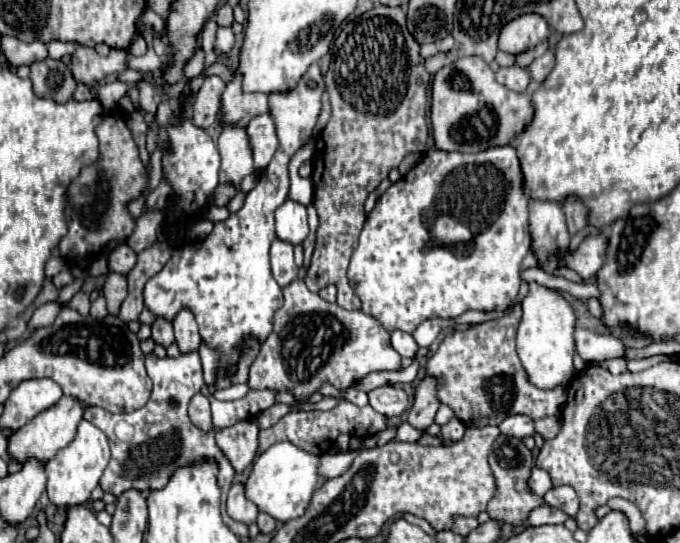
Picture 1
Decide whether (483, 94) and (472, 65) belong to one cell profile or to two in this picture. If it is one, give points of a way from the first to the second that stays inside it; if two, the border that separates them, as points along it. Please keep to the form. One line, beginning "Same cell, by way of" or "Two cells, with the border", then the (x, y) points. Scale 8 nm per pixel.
Same cell, by way of (481, 80)

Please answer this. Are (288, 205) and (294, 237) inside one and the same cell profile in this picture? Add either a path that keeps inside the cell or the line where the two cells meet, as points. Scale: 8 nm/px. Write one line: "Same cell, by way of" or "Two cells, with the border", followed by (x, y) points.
Same cell, by way of (296, 234)

